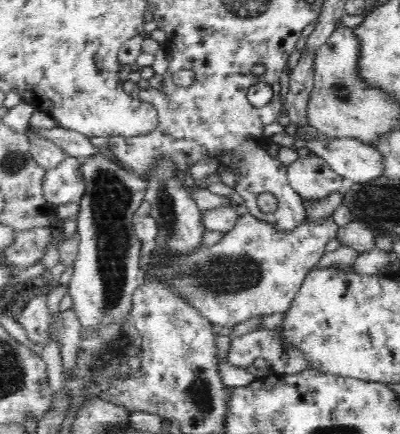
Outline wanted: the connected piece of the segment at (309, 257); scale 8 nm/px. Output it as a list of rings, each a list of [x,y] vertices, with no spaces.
[[[245,213],[233,230],[224,232],[218,244],[204,245],[193,255],[155,265],[153,252],[144,247],[139,274],[142,280],[149,275],[165,279],[171,287],[183,291],[211,323],[233,327],[254,316],[285,314],[307,275],[326,254],[328,242],[338,238],[338,227],[332,216],[320,221],[306,216],[293,230],[285,231]]]

